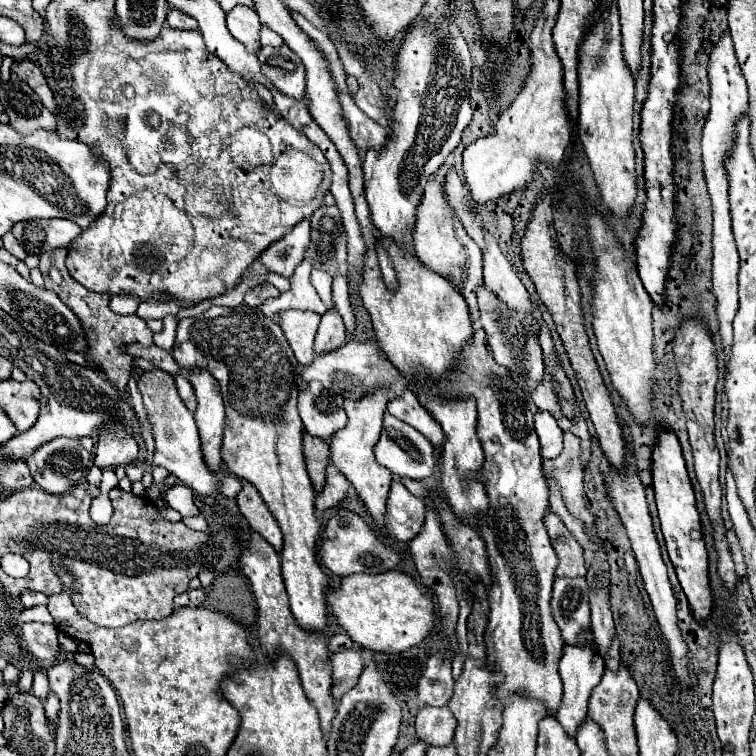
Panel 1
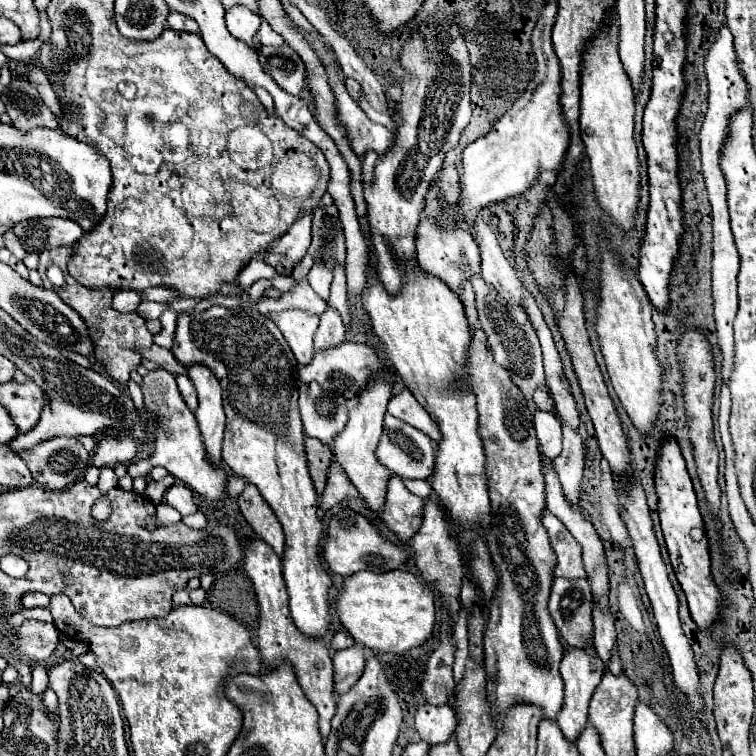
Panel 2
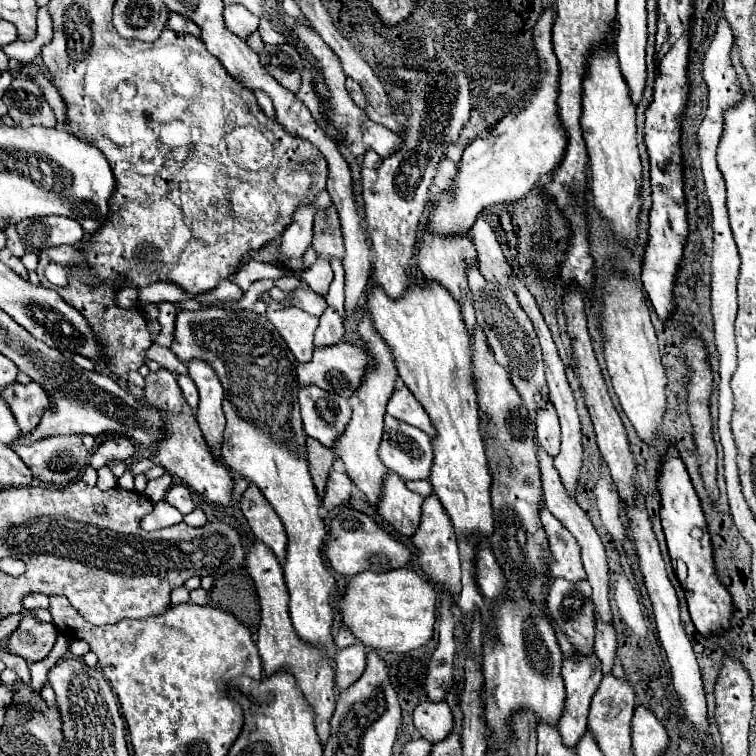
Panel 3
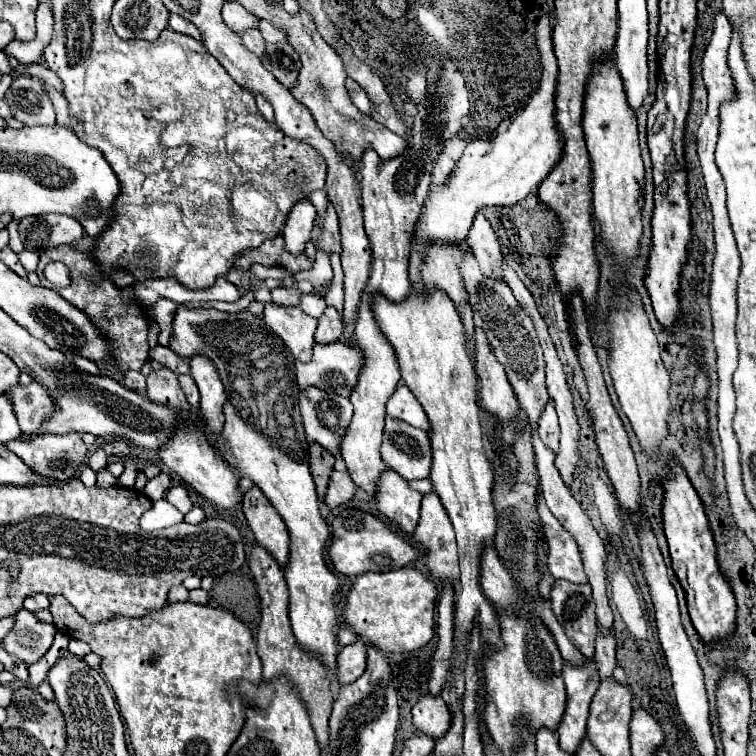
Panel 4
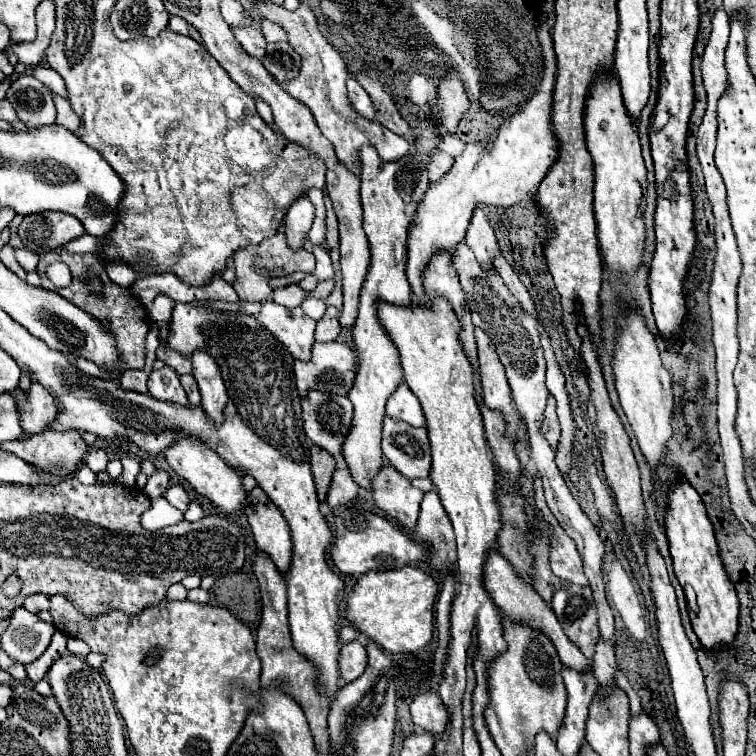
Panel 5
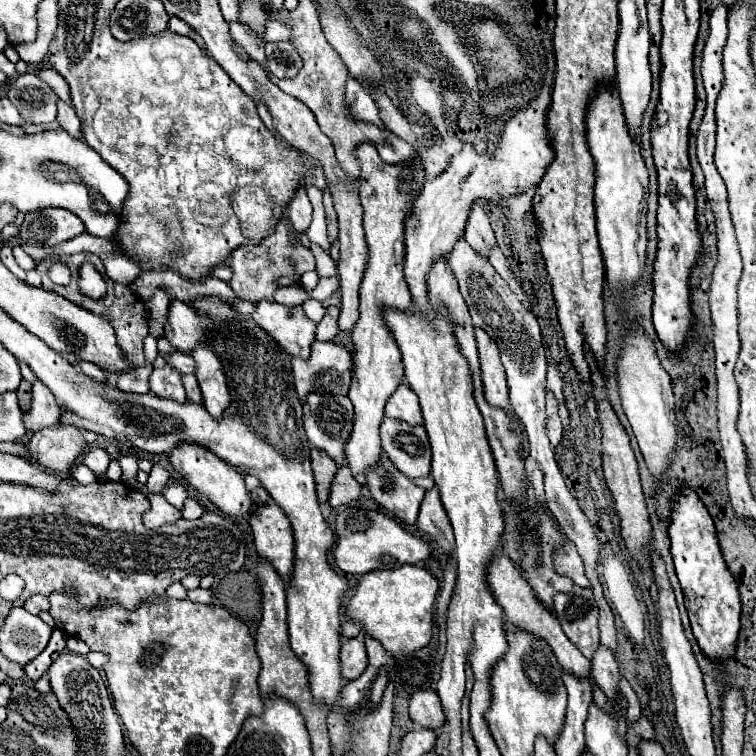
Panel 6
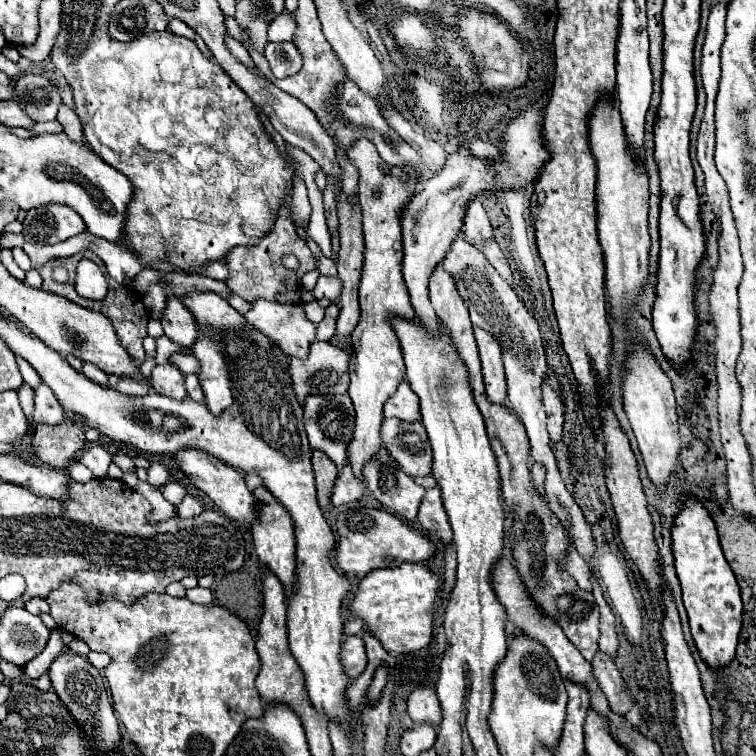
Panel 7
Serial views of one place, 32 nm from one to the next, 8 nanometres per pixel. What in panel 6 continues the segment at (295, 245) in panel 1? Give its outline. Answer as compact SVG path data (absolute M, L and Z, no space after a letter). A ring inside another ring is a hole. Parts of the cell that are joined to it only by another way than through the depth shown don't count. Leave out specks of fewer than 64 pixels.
M300 186L288 204L288 222L292 224L292 230L294 230L292 240L298 240L298 236L306 232L310 218L312 218L312 204L306 196L306 188Z

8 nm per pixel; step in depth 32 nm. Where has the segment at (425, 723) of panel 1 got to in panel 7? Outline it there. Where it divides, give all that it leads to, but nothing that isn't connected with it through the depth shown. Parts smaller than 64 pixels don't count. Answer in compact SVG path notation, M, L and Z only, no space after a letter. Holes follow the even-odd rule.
M422 686L416 688L410 696L408 696L408 714L410 718L420 724L420 722L432 722L432 724L440 724L442 720L442 710L440 710L440 702L436 696L434 688Z

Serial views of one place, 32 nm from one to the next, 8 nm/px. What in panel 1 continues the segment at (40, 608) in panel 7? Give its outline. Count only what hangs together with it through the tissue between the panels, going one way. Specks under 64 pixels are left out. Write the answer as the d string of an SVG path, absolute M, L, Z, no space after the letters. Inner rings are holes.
M25 590L20 596L20 602L26 606L26 608L32 608L32 606L47 605L48 597L44 594L38 594L38 592L30 592Z

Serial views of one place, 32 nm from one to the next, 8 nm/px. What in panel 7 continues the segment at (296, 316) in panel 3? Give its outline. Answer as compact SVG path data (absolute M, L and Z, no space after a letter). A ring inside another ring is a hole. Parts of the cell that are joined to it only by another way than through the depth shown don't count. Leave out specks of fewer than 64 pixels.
M258 298L250 304L250 310L244 314L244 318L250 326L264 332L264 336L268 336L270 342L274 342L288 356L308 356L308 348L316 340L316 324L306 318L302 304L272 304L264 298Z

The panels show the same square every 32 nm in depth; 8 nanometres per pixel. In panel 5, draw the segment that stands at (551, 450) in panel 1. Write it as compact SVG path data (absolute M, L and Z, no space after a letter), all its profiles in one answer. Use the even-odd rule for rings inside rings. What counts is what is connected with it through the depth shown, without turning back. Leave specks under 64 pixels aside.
M548 396L542 432L544 432L546 440L552 444L552 448L556 448L558 440L560 440L560 422L558 422L558 416L556 416L556 400L552 396Z

